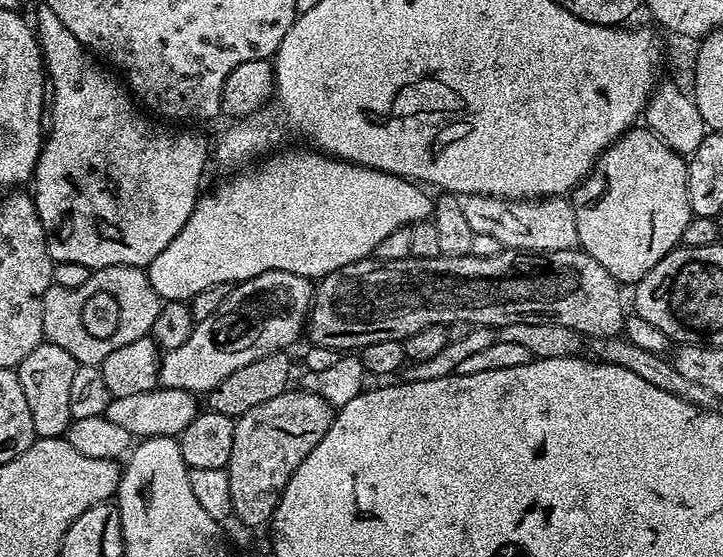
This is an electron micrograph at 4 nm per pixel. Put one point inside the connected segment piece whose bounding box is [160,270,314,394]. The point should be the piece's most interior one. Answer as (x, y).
(267, 313)

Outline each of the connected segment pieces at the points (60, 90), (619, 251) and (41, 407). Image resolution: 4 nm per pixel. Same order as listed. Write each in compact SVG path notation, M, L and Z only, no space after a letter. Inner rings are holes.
M37 8L34 31L50 81L50 127L36 163L34 199L50 258L56 264L77 264L90 270L110 266L147 269L178 238L202 195L200 179L208 160L210 164L210 140L208 144L206 137L187 132L187 127L157 122L141 111L129 89L121 81L120 85L107 72L109 69L66 30L54 10Z
M634 126L620 136L600 156L584 183L571 193L570 203L574 210L574 222L578 222L579 247L602 262L606 270L621 286L634 286L643 276L650 274L654 266L667 252L672 251L684 239L686 226L693 218L690 210L690 194L686 190L688 161L680 156L662 138L658 138L647 127Z
M42 342L26 354L21 362L18 375L22 382L22 390L26 393L26 406L30 406L30 419L34 422L37 437L63 437L72 423L70 414L70 386L77 370L77 362L62 350L62 346L54 346Z

